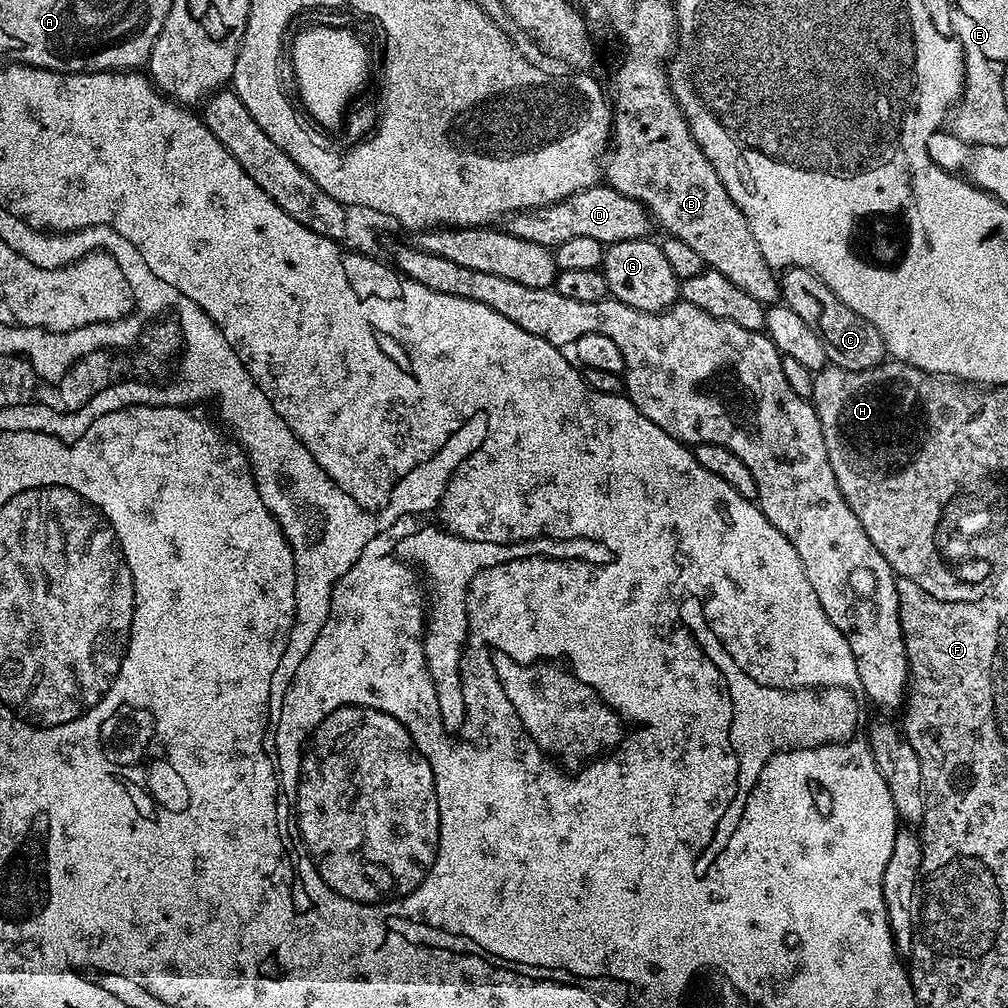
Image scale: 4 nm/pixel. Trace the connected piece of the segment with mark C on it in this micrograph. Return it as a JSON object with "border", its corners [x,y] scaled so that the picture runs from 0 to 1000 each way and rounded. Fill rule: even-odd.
{"border":[[[779,266],[773,271],[774,296],[781,306],[788,308],[804,327],[808,327],[815,335],[815,343],[819,343],[822,362],[839,367],[863,367],[867,363],[878,360],[879,346],[875,331],[867,327],[867,323],[855,312],[847,312],[819,280],[815,280],[799,266]]]}

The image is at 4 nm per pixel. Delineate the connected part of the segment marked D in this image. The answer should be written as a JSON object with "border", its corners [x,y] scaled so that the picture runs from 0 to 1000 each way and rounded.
{"border":[[[602,185],[579,187],[565,192],[541,206],[523,206],[520,210],[509,210],[498,222],[499,229],[510,232],[510,236],[522,240],[534,240],[534,244],[551,247],[552,243],[564,236],[589,236],[600,244],[637,238],[649,226],[649,219],[629,196],[621,196],[613,188]]]}

